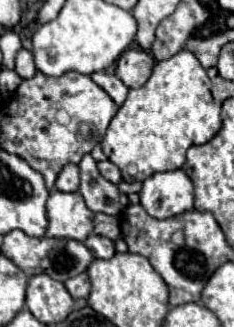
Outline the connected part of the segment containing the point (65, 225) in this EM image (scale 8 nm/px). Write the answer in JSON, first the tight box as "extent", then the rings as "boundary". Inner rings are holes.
{"extent":[47,190,93,242],"boundary":[[[53,190],[47,200],[47,218],[47,236],[83,242],[93,234],[93,212],[87,208],[79,192],[65,194]]]}

